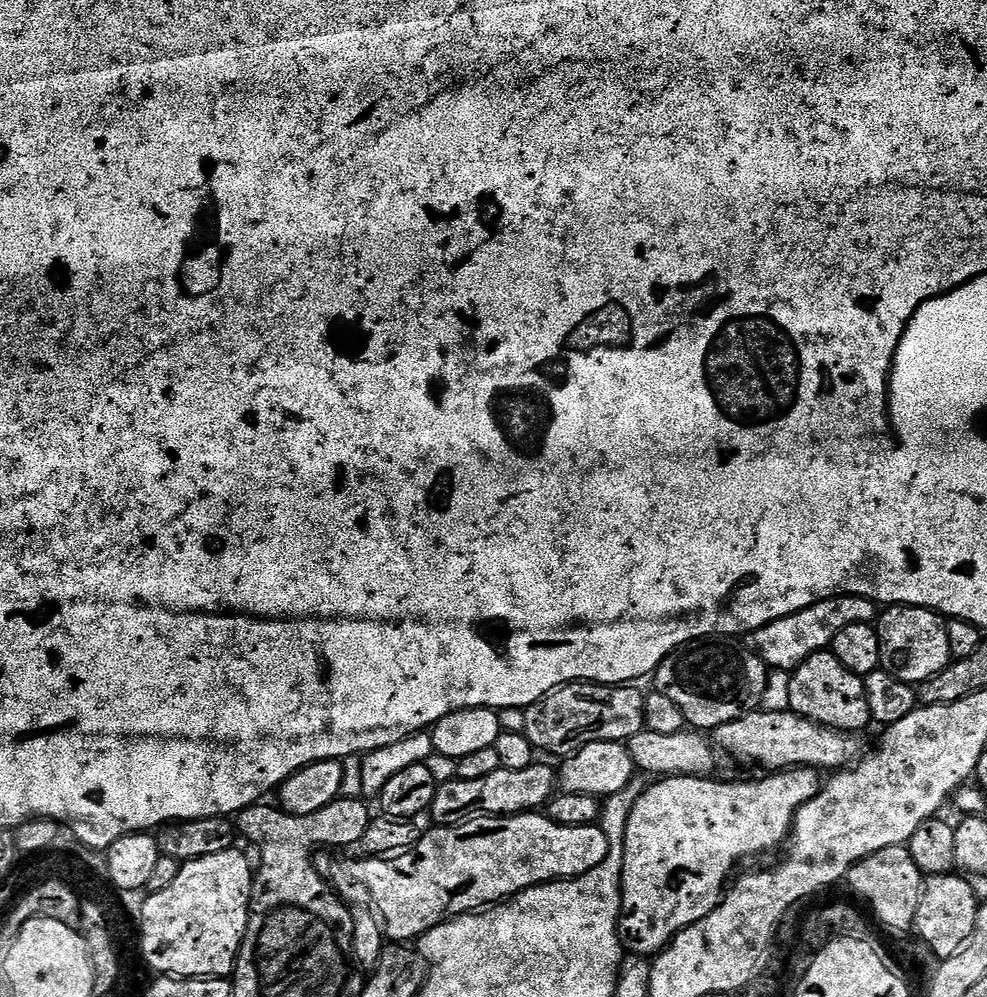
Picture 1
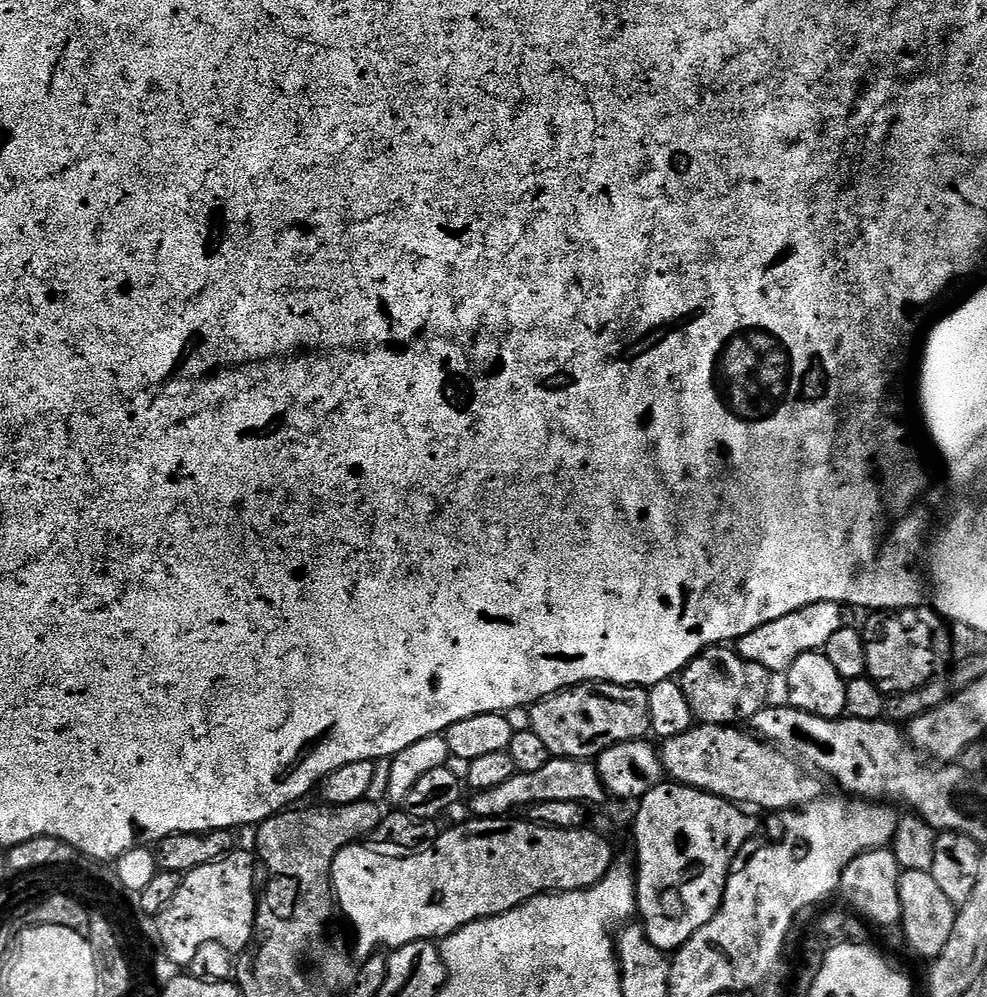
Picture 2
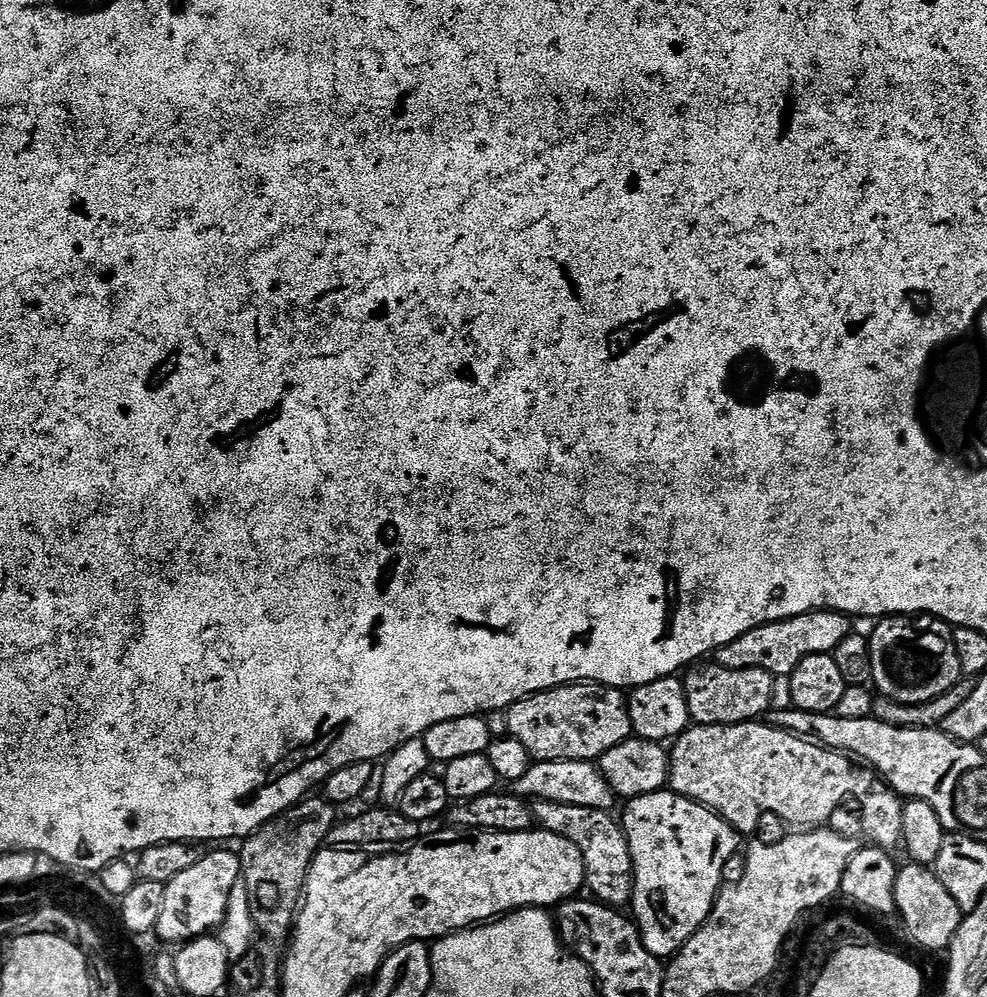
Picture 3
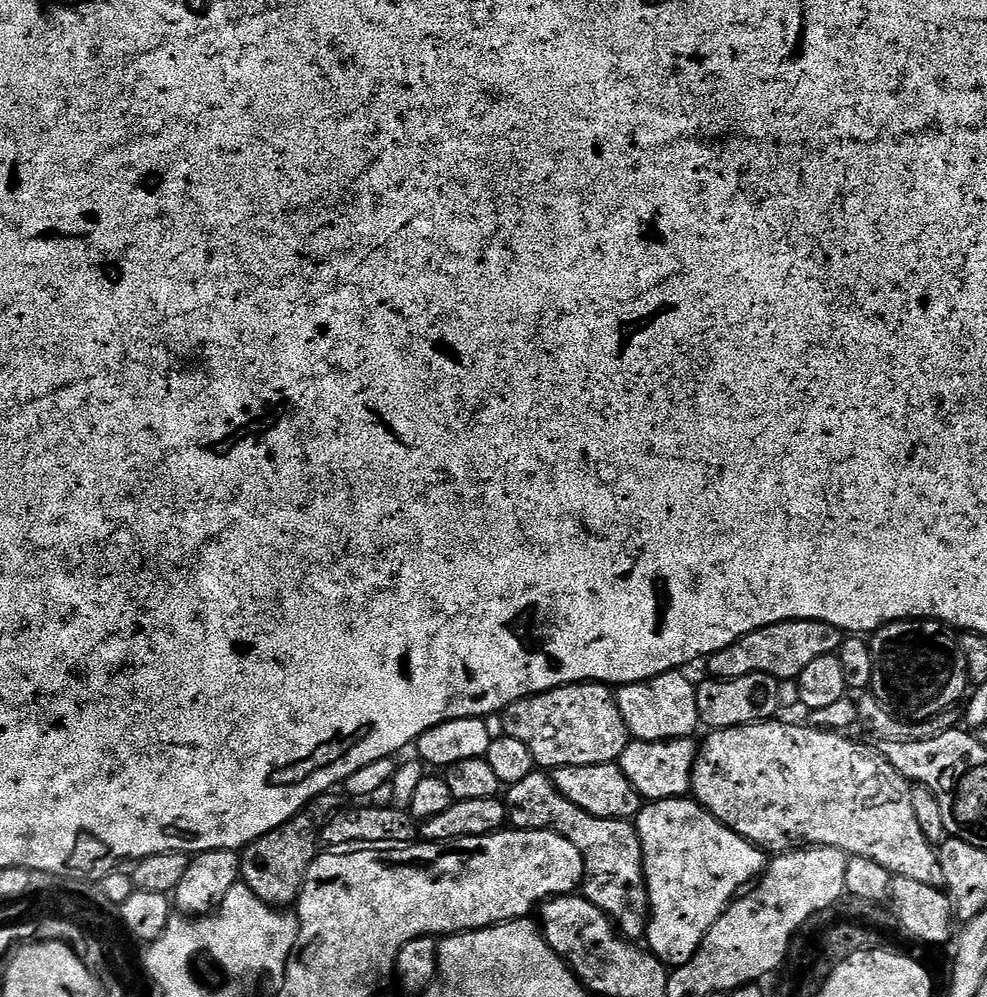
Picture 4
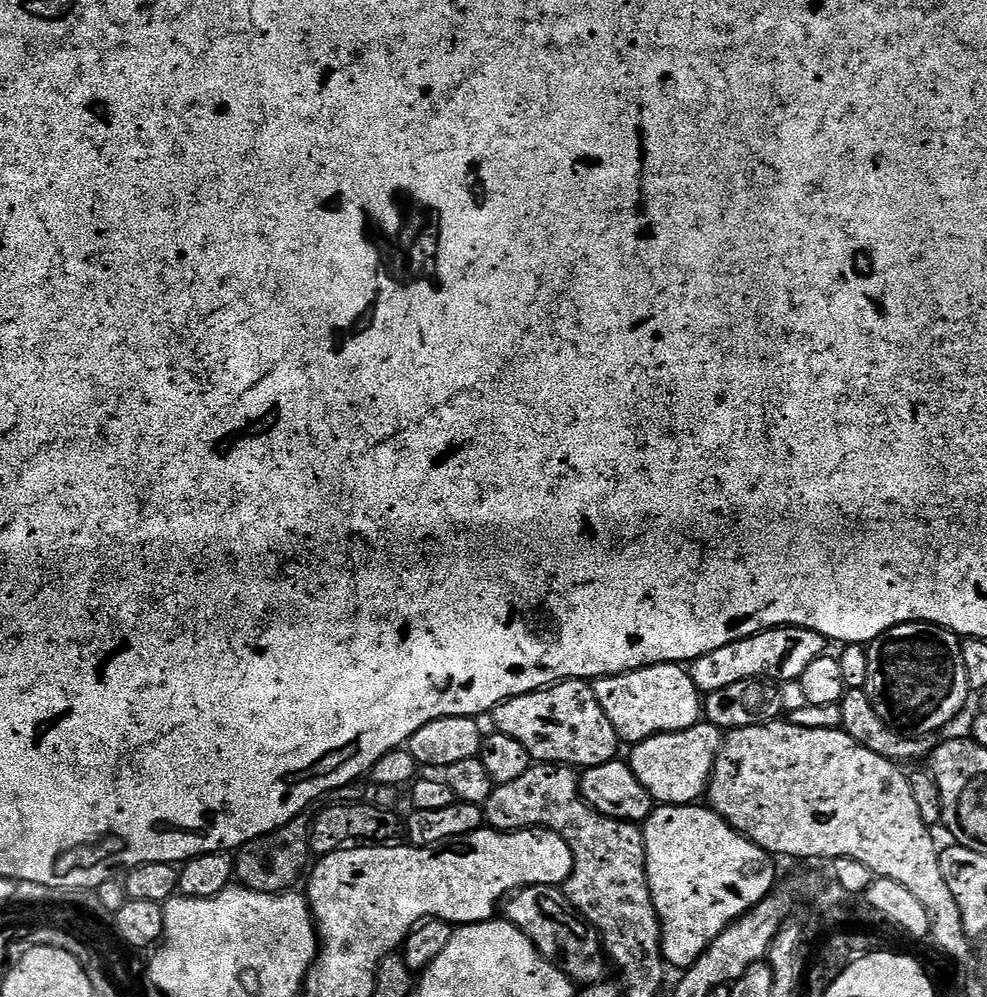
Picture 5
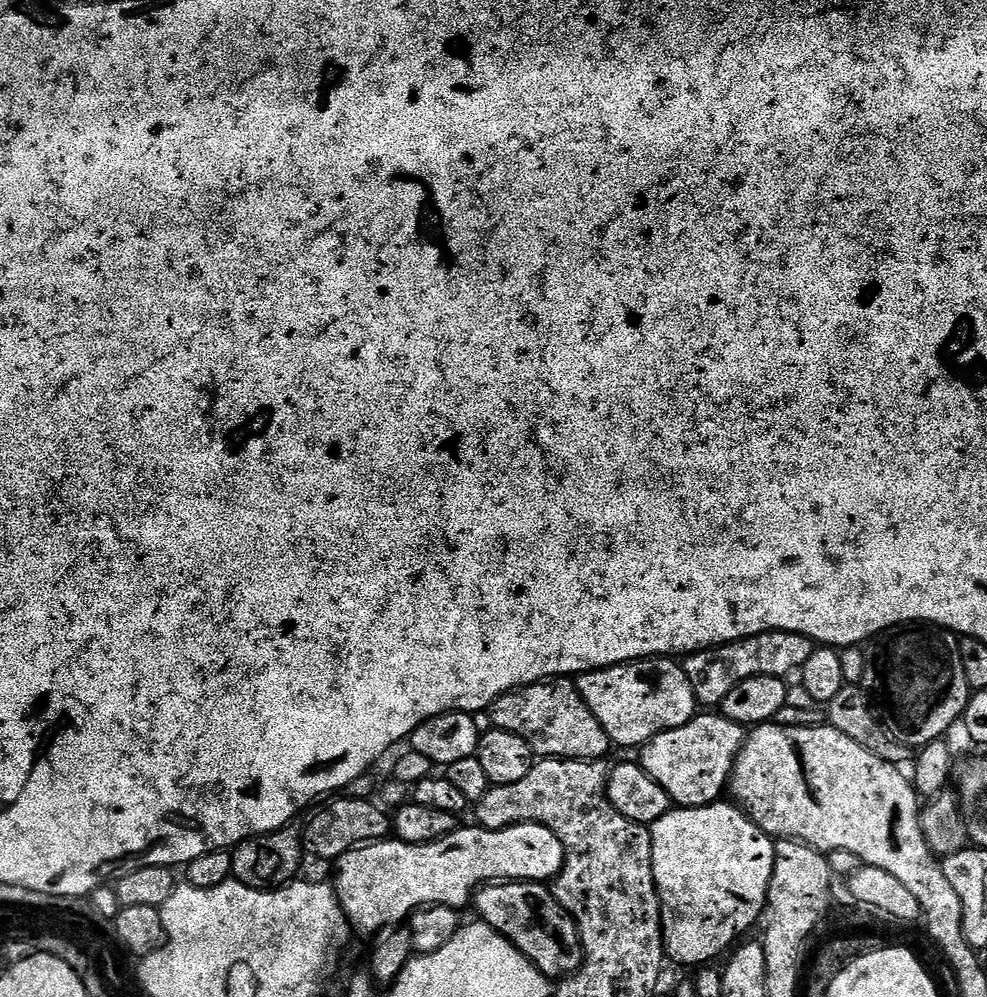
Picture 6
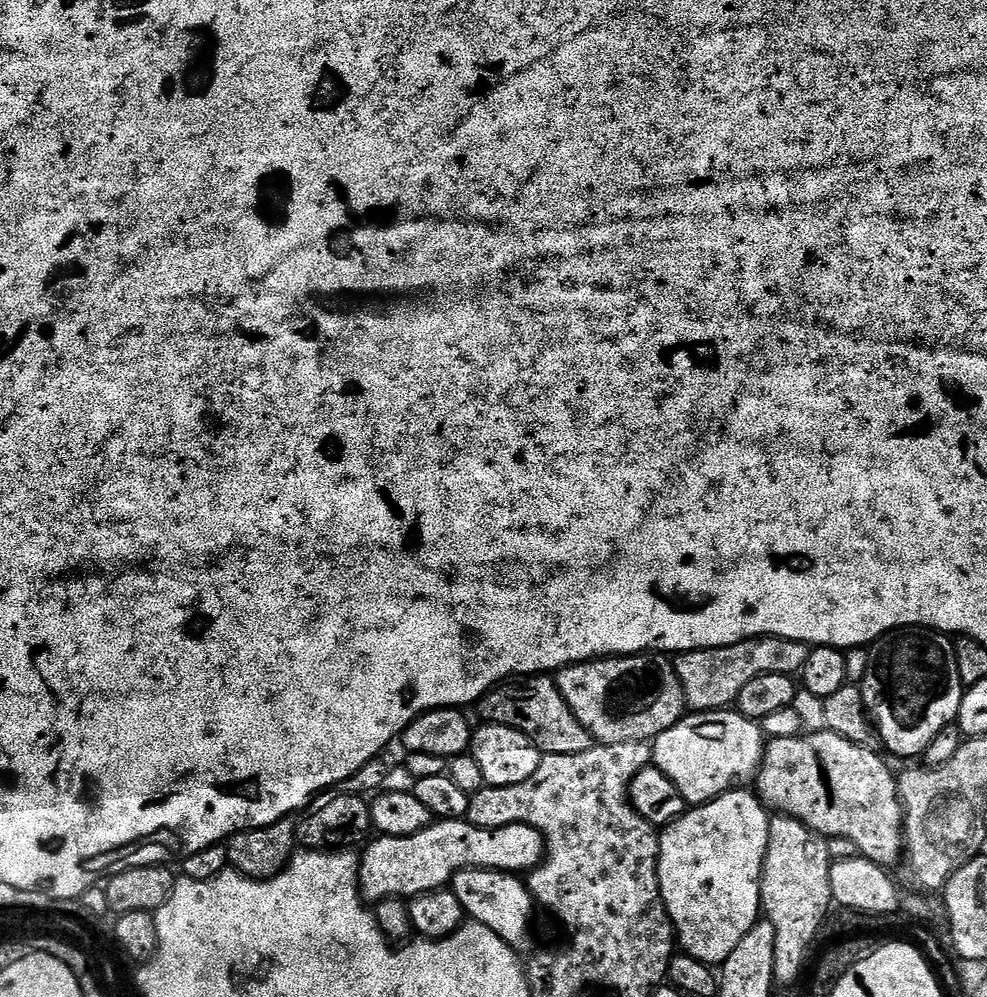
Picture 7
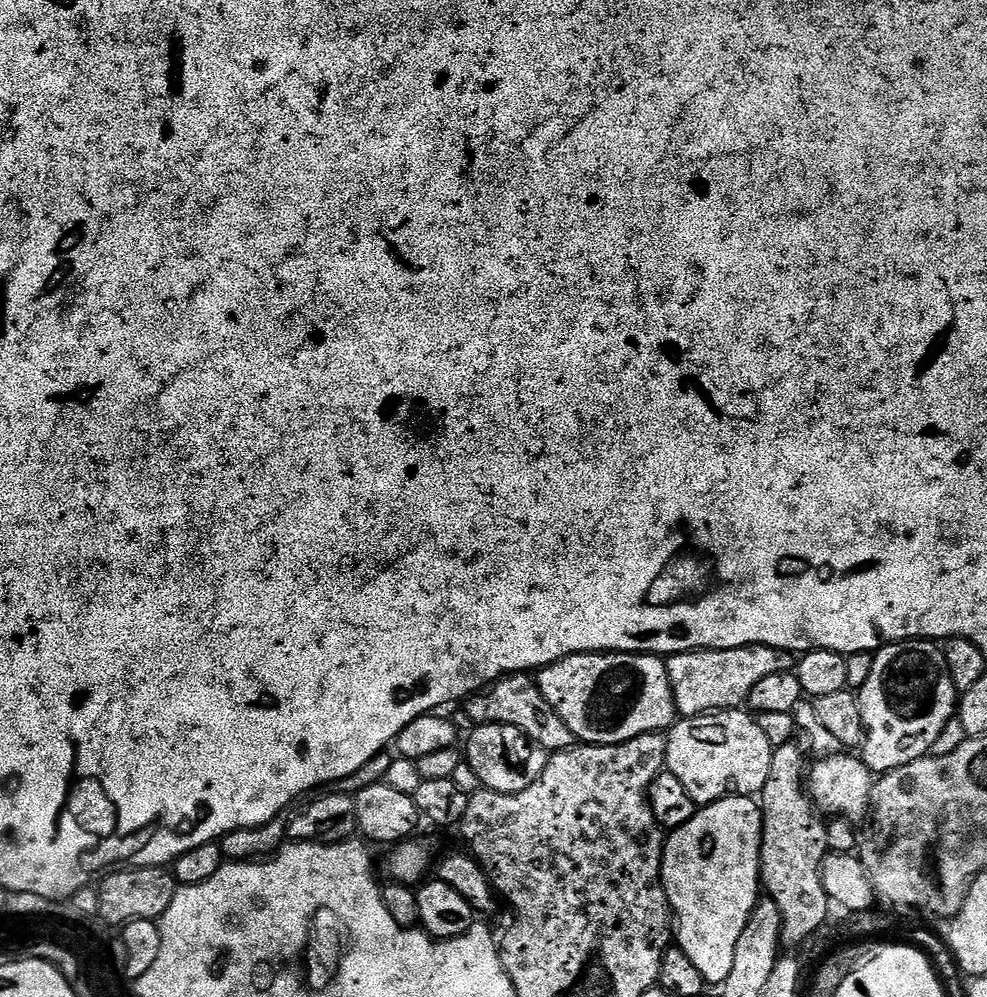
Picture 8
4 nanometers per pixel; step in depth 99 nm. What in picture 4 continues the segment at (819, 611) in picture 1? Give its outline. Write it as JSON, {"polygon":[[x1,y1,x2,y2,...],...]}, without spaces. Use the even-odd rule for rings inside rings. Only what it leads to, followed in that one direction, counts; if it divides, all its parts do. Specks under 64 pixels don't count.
{"polygon":[[783,620,754,630,726,646,726,650,718,650,707,657,707,675,717,680,733,680,746,674,770,674,778,681,792,682,810,666,810,662,814,662,814,658,837,655,840,643,845,639,845,633,839,628,821,620]]}

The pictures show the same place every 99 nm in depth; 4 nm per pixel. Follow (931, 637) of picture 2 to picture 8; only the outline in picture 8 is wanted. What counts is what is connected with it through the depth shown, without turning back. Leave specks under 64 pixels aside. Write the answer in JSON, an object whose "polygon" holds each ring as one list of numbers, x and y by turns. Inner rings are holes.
{"polygon":[[899,640,879,649,872,658,870,678,858,690,858,699,864,723,862,759,874,774,889,772,929,755,946,722,953,720,958,712,958,693,950,679,950,670,946,670,944,649,930,640]]}

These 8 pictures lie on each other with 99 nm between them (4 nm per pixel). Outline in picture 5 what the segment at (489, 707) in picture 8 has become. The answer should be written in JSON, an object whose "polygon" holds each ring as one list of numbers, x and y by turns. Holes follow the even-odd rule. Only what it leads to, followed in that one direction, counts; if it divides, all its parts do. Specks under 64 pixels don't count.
{"polygon":[[561,680,559,684,553,684,547,688,539,688,536,692,527,692,521,696,504,700,499,706,492,709,490,719,496,723,494,725,495,731,506,734,506,738,514,738,514,742,522,742,522,746,526,746,526,750,532,755,533,761,539,762,544,766,571,766,576,770,602,766,606,762,617,759,619,752,616,751,622,748,622,741,619,734,614,730,614,726,610,726,610,718,606,718,606,710,602,710,602,706,598,706,598,698,594,694,592,684,586,680]]}

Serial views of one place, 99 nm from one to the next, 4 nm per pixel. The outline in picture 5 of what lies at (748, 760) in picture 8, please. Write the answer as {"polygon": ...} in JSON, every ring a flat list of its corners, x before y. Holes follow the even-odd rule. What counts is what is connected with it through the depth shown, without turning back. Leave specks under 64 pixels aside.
{"polygon":[[701,722,681,732,663,732,631,745,630,763,638,782,646,786,657,805,696,804,699,796,701,799,707,793,721,743,721,729]]}

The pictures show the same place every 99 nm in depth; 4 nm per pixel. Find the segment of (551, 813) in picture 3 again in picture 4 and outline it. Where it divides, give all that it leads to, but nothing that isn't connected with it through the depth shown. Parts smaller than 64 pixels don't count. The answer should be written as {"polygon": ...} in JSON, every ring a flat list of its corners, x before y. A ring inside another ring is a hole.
{"polygon":[[544,770,526,774,522,782,507,785,506,803,507,823,513,829,557,832,562,838,574,842,578,854,584,859,583,896,594,902,594,906,598,906,598,910,605,912,613,922,619,922,625,933,633,937,643,937,647,933,650,915,648,884,644,881,644,855,635,823,598,818,582,810,582,806,574,806,570,798,556,789,551,775]]}

